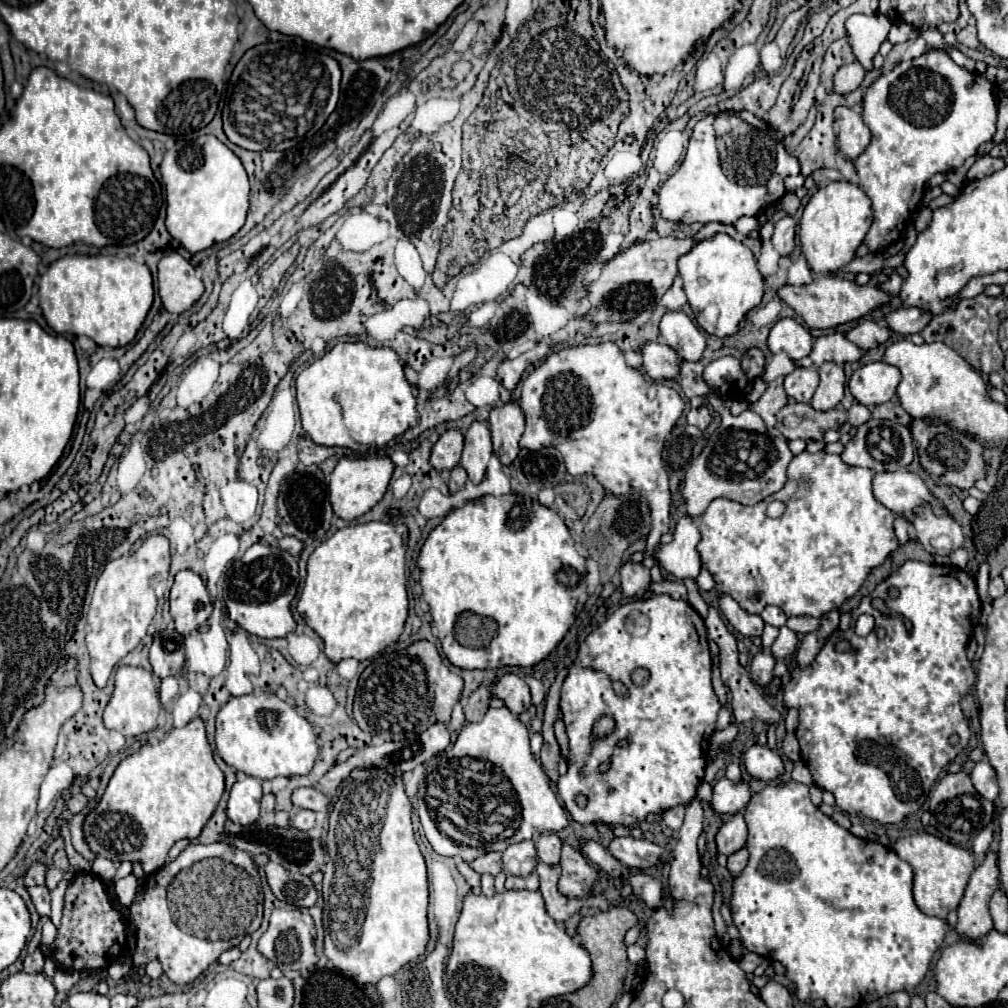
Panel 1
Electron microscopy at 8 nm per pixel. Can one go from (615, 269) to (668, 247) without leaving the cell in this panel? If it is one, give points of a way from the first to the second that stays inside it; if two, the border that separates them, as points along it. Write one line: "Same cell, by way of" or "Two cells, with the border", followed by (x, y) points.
Same cell, by way of (626, 273), (649, 259)

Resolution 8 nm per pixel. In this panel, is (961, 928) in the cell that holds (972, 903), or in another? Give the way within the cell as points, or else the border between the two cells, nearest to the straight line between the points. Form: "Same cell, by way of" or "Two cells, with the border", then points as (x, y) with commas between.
Same cell, by way of (970, 916)

